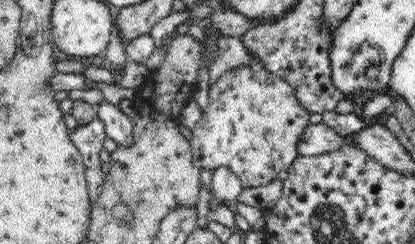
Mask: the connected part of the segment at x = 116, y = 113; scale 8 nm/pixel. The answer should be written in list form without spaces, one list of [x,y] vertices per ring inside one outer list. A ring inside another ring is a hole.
[[[104,100],[97,106],[97,116],[103,121],[107,138],[114,140],[118,146],[128,148],[133,145],[133,121],[118,106],[113,106]]]

